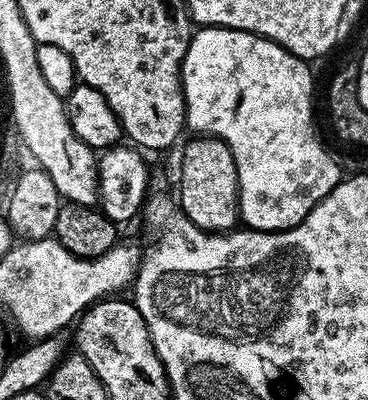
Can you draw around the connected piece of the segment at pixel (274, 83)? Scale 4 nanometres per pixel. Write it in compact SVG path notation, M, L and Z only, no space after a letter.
M200 26L193 31L186 58L180 67L180 85L184 88L184 123L189 129L197 128L197 133L217 136L226 142L226 146L230 146L240 183L240 218L249 229L257 232L281 232L298 226L298 222L302 222L306 214L310 214L310 210L314 210L314 206L322 202L326 194L330 194L330 190L334 190L334 186L342 179L335 158L324 149L323 142L316 137L316 124L312 121L312 72L308 68L311 68L309 61L301 60L293 52L287 52L282 45L266 39L265 36L255 36L252 32L243 32L237 28L211 26Z

